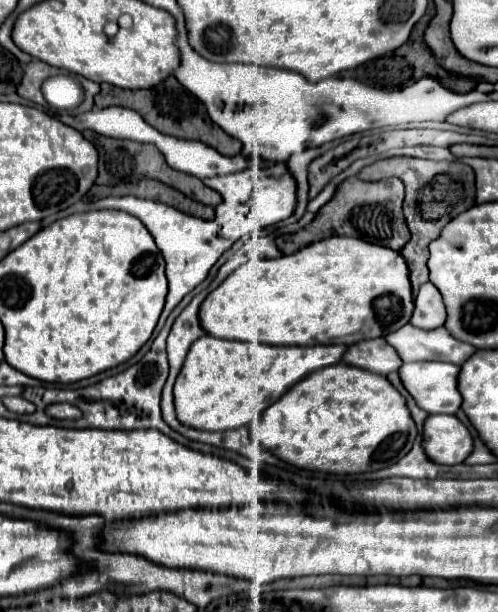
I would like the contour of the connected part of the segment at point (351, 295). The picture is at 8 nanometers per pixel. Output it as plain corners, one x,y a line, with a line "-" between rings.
331,236
301,248
295,254
273,260
249,260
239,266
201,306
201,326
207,334
225,340
247,340
261,344
307,346
307,344
345,344
387,336
409,324
415,300
405,258
389,246
377,246
351,236

